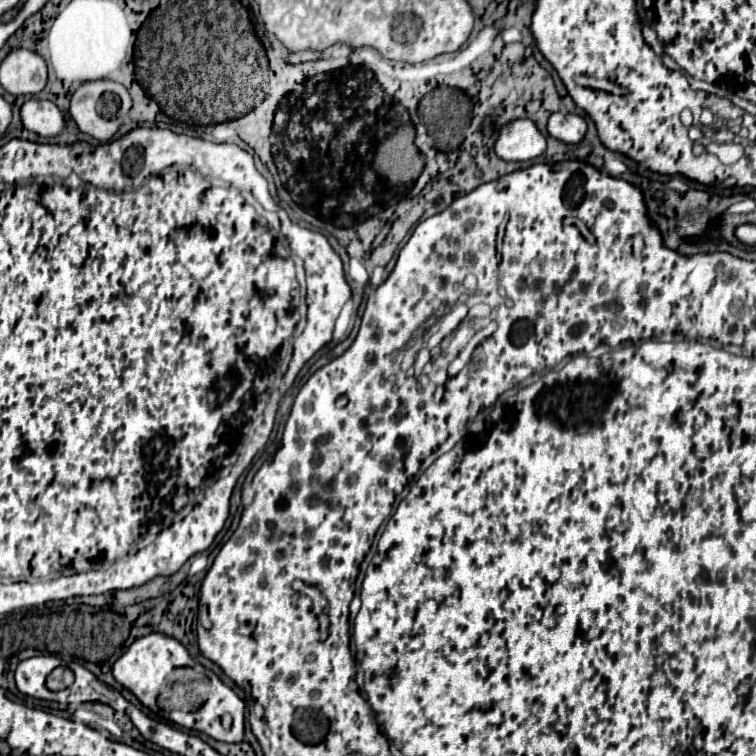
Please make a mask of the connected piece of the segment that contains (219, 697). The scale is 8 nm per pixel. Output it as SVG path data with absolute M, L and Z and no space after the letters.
M209 671L209 697L205 705L197 709L197 713L185 713L185 727L201 731L211 739L237 743L243 739L243 719L245 719L245 705L243 701L221 683L221 679Z

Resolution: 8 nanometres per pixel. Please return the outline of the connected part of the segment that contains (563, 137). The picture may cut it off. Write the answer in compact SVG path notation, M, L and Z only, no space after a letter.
M551 113L547 123L549 135L563 143L579 143L587 131L587 123L577 113Z

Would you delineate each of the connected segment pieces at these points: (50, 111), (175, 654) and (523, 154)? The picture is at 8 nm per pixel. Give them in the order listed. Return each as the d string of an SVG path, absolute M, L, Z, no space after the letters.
M29 99L21 105L21 121L23 127L41 135L55 137L63 129L63 115L53 101L47 99Z
M149 633L145 637L135 639L127 651L115 661L113 665L113 677L117 683L121 683L125 689L129 689L147 709L151 709L153 713L157 713L157 695L159 695L159 687L163 685L165 675L173 669L173 667L195 667L197 661L189 655L189 651L185 649L183 643L179 643L175 637L163 635L163 633Z
M513 119L501 127L495 153L507 161L529 161L545 151L545 137L531 119Z

